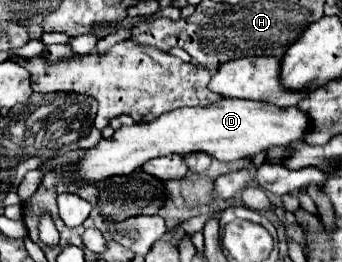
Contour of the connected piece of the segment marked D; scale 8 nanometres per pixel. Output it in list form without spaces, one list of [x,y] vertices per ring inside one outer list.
[[[224,98],[208,106],[172,110],[148,124],[122,126],[114,132],[110,140],[102,138],[96,148],[88,150],[76,166],[80,170],[80,178],[88,182],[98,182],[108,176],[136,172],[146,160],[170,154],[186,156],[192,152],[206,152],[222,162],[230,162],[242,156],[256,156],[270,146],[286,146],[290,142],[302,140],[308,126],[308,116],[304,112],[298,112],[296,106],[278,108],[254,100]]]

